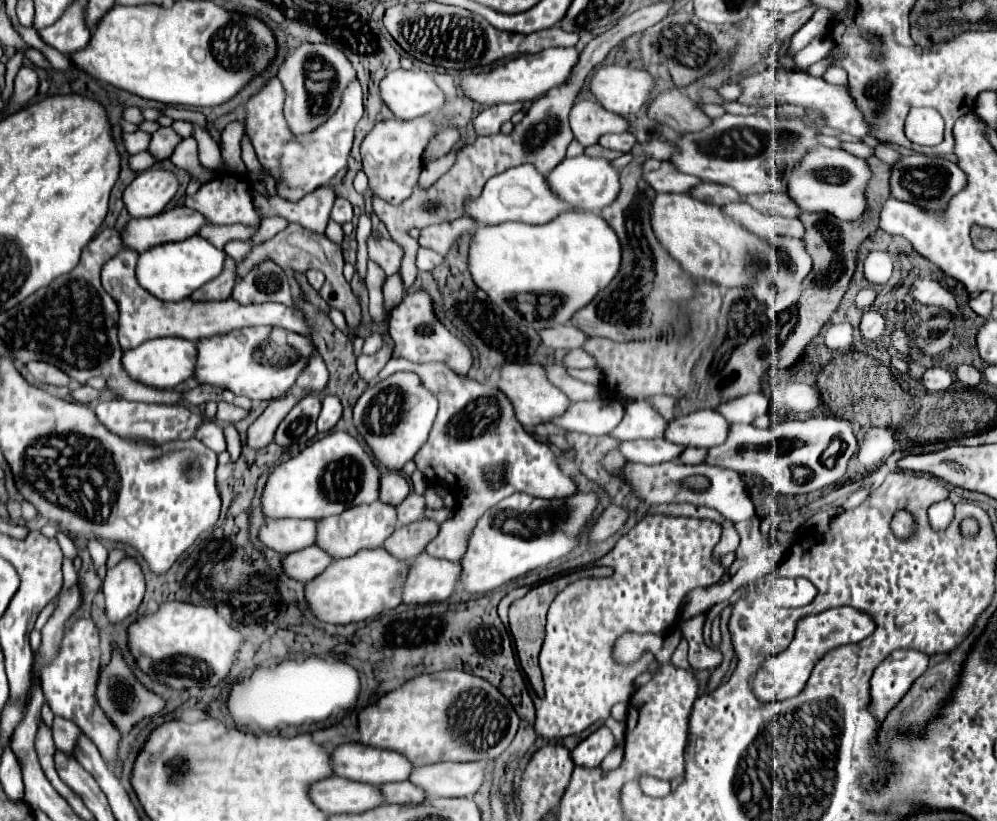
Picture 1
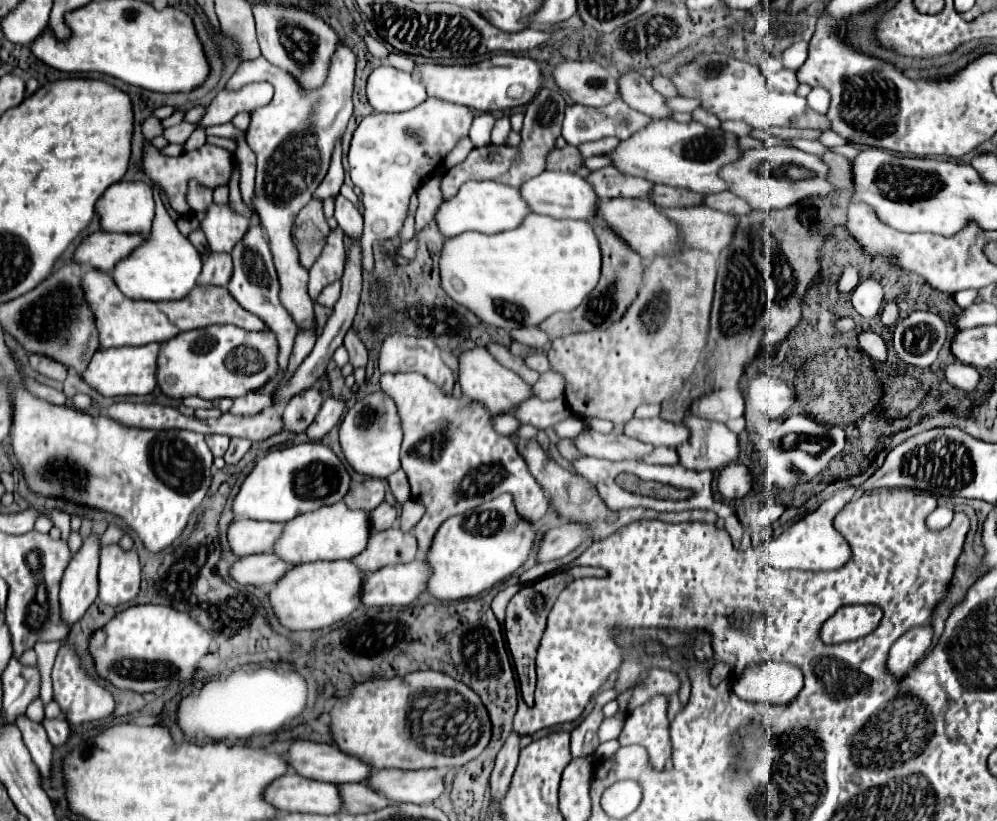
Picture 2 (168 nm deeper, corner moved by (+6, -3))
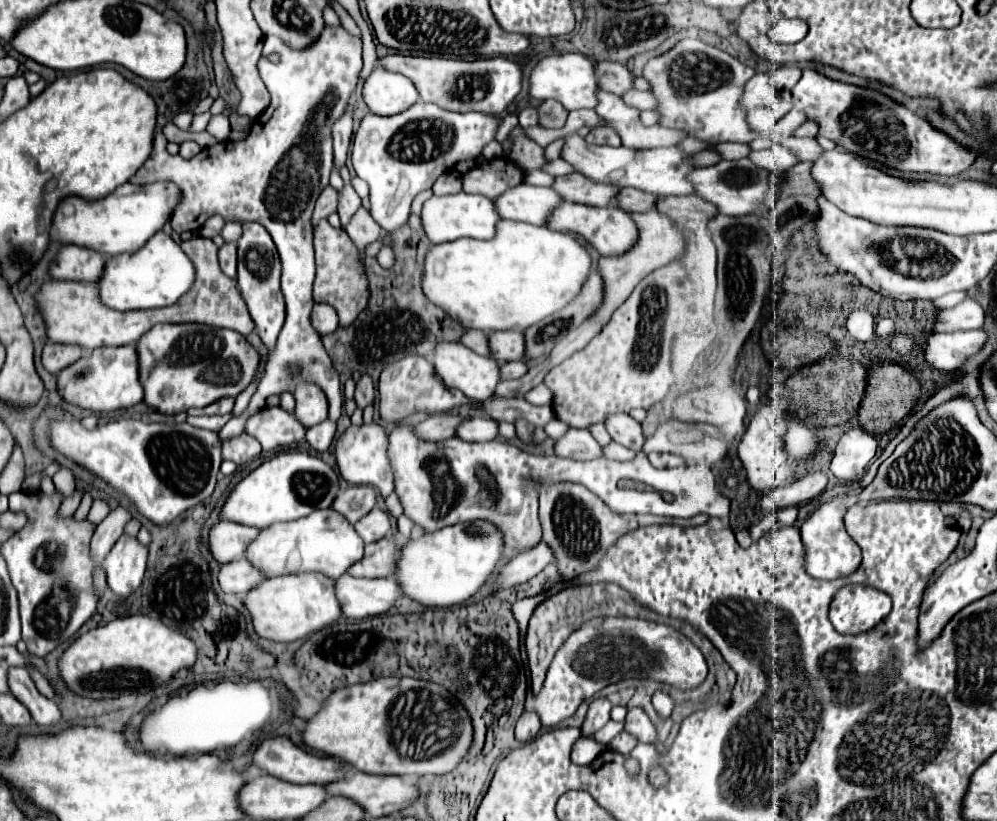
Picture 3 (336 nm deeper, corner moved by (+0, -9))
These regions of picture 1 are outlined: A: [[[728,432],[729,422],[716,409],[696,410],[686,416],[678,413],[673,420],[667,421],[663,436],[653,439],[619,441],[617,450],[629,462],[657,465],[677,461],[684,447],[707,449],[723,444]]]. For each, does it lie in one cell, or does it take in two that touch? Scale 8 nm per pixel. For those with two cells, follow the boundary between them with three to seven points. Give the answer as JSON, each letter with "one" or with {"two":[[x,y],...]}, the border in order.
{"A":{"two":[[660,438],[673,442],[685,446]]}}

